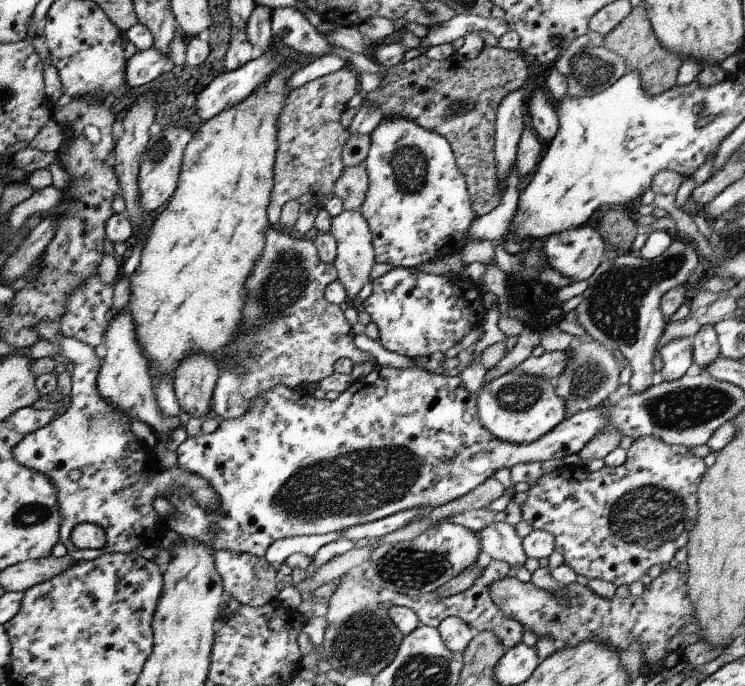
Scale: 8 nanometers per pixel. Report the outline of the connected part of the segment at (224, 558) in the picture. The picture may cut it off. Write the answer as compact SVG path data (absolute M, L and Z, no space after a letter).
M225 550L214 552L215 567L223 580L223 589L242 605L261 607L277 598L279 591L276 583L280 576L276 568L265 557L259 559L248 553L238 554Z

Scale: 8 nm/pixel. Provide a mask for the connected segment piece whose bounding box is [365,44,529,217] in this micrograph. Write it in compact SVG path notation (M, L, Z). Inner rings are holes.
M499 44L493 47L485 45L478 56L476 56L474 59L466 59L466 57L460 57L457 54L454 54L448 57L446 60L443 59L441 61L437 61L435 59L428 58L426 53L424 53L406 62L397 61L395 63L386 64L387 72L381 78L382 86L380 86L378 90L374 90L374 92L368 92L368 94L365 95L366 103L369 105L378 105L383 112L383 118L395 119L396 117L406 117L410 120L413 120L414 122L417 122L421 127L424 127L429 131L437 132L438 134L441 134L443 137L448 139L448 142L452 147L452 152L454 152L455 161L458 165L459 171L465 176L472 210L479 217L488 214L491 210L494 210L494 208L496 208L496 206L498 206L499 202L501 201L502 195L497 194L497 168L495 165L495 122L497 119L497 110L502 99L505 99L509 96L510 93L513 93L514 91L520 91L520 88L524 86L524 80L526 80L526 76L528 76L528 64L529 63L520 48L518 48L518 51L517 49L506 50Z

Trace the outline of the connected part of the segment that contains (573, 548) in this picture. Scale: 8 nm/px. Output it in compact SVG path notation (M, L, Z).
M653 436L638 437L627 449L626 460L617 467L609 467L605 465L600 470L584 472L582 468L574 468L568 466L566 470L556 473L556 469L551 473L543 474L535 480L527 492L524 502L521 503L522 520L526 520L534 529L542 529L548 531L555 538L555 550L564 556L564 565L568 565L577 575L581 574L586 578L600 578L612 582L614 586L618 587L621 584L632 584L636 580L640 580L642 575L651 566L660 568L662 564L668 564L672 558L675 557L676 552L682 547L686 546L690 531L696 522L697 515L697 490L700 484L700 479L703 478L707 471L702 457L696 457L690 452L689 448L684 448L678 445L666 444L662 439Z

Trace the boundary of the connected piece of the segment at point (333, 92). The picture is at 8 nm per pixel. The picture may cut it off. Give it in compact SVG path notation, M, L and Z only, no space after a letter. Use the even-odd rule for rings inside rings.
M346 66L289 92L277 120L274 188L267 208L270 227L279 222L281 208L288 201L312 202L321 209L335 196L333 186L345 167L342 153L349 137L348 129L340 123L340 116L350 98L358 93L358 78L354 69Z

